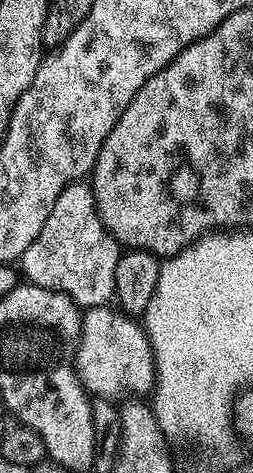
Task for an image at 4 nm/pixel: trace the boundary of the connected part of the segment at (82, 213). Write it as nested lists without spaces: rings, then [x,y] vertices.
[[[87,181],[72,182],[54,200],[54,208],[50,216],[46,216],[46,224],[42,224],[42,232],[38,232],[34,244],[26,248],[26,252],[18,259],[19,265],[24,265],[24,274],[29,283],[41,286],[47,290],[57,290],[59,294],[70,296],[77,306],[106,306],[113,301],[115,295],[114,268],[118,268],[118,260],[122,247],[114,236],[102,224],[96,207],[96,196]]]

